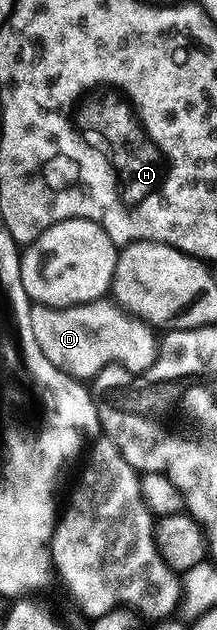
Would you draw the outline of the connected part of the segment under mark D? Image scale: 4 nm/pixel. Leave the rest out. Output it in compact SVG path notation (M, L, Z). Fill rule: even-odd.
M114 300L90 301L84 305L54 309L48 305L32 308L34 334L47 358L70 377L95 377L116 361L128 365L132 374L145 372L159 355L156 330L120 309Z

